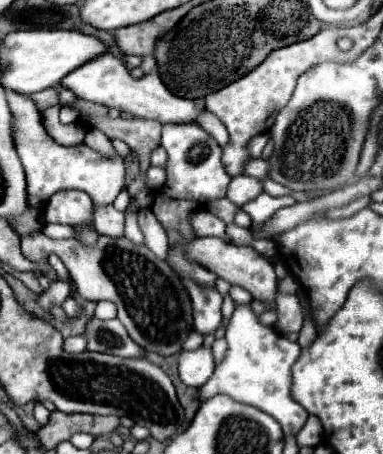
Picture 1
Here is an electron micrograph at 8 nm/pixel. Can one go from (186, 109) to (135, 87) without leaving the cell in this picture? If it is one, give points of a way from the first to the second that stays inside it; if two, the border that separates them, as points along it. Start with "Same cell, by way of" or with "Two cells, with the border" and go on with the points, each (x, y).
Same cell, by way of (162, 107)

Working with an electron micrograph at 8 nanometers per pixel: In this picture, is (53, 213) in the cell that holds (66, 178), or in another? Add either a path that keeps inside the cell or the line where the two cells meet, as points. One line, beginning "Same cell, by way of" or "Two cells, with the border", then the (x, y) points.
Two cells, with the border (42, 209), (52, 194), (56, 194), (60, 190), (75, 189), (84, 191), (90, 196), (93, 202), (93, 211)

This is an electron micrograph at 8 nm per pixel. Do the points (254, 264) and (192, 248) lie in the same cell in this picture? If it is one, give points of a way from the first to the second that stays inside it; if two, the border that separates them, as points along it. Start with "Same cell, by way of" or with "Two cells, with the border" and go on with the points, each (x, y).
Same cell, by way of (223, 260)

